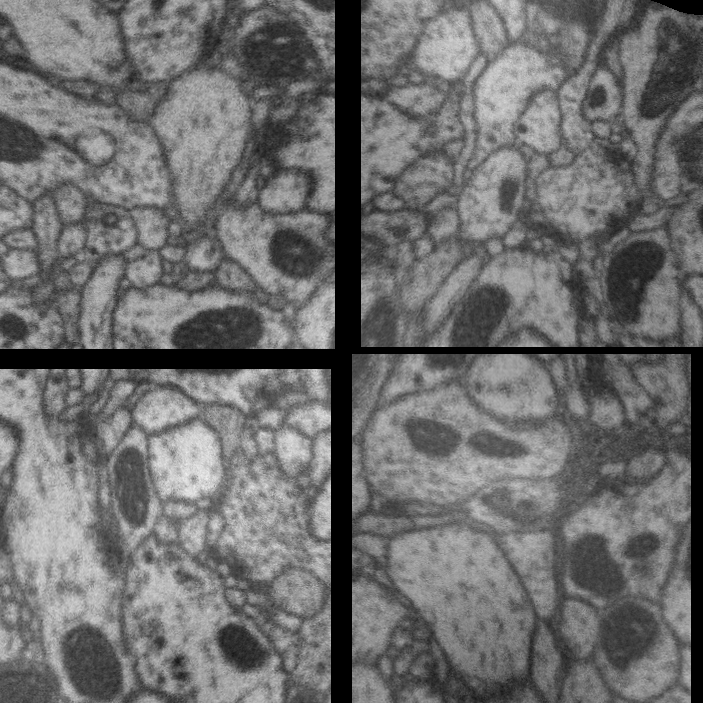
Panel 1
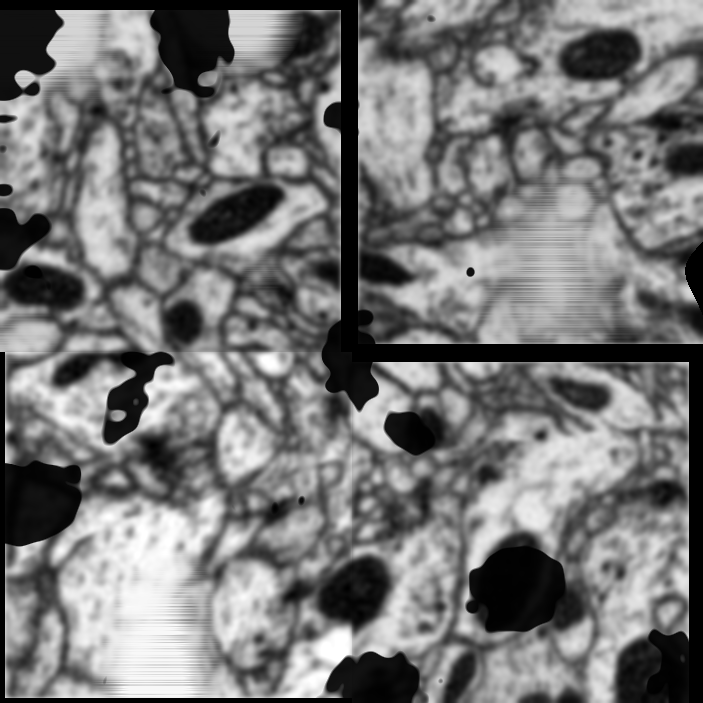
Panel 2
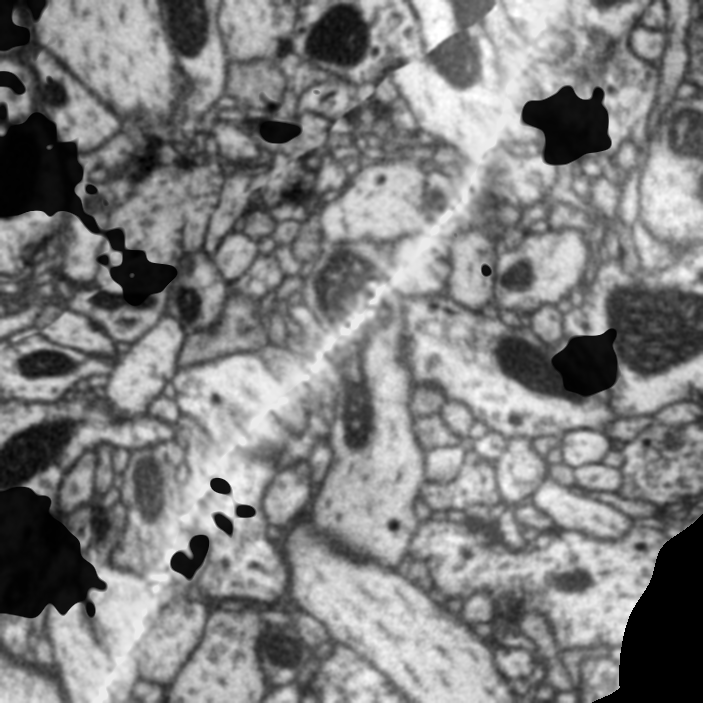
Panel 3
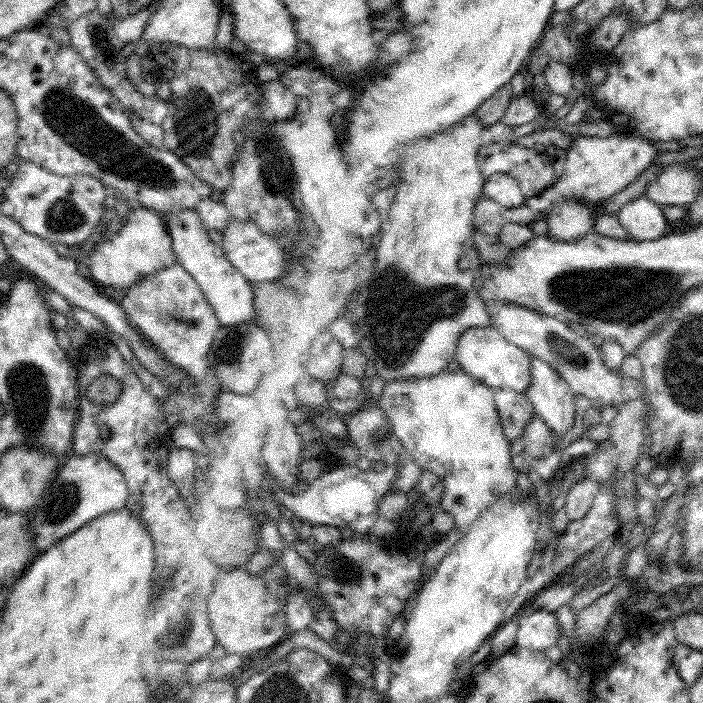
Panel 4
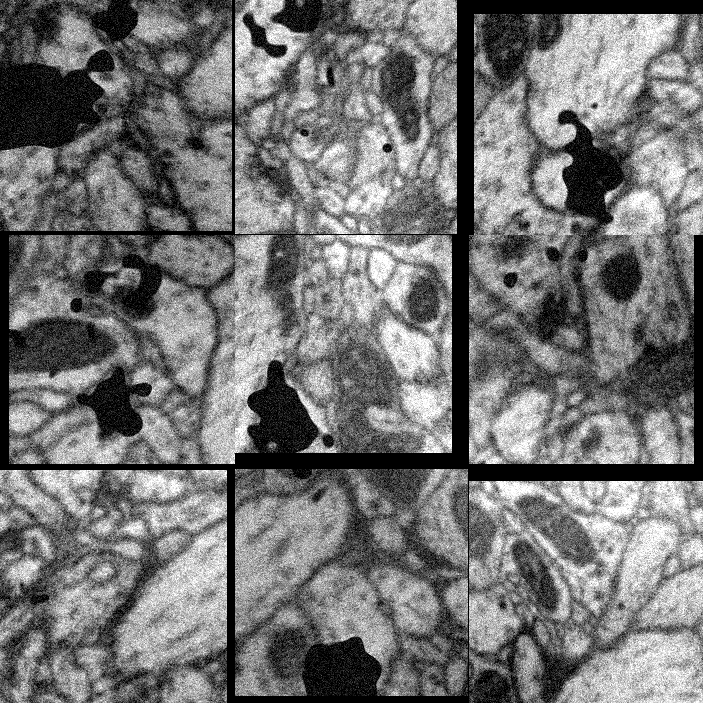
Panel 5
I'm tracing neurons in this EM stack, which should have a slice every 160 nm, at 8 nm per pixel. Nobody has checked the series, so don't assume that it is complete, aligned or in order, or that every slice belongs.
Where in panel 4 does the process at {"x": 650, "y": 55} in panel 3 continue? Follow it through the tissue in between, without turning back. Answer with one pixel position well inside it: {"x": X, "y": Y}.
{"x": 694, "y": 631}

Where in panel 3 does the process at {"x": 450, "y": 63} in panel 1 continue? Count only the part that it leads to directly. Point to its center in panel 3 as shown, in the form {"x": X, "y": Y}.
{"x": 178, "y": 633}

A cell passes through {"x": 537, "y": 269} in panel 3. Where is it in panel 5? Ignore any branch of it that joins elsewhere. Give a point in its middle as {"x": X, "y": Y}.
{"x": 175, "y": 316}

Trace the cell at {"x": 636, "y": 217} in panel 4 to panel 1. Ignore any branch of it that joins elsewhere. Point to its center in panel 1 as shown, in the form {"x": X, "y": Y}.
{"x": 20, "y": 264}

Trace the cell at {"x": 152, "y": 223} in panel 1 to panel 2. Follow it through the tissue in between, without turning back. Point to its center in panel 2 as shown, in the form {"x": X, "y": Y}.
{"x": 451, "y": 180}

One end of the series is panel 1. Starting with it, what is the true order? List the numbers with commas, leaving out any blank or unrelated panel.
1, 2, 3, 4, 5

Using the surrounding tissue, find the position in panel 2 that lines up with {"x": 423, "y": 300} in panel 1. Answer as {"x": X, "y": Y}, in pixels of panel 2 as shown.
{"x": 145, "y": 272}

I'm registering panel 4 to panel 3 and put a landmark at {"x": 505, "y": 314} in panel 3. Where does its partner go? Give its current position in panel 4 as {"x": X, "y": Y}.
{"x": 565, "y": 328}

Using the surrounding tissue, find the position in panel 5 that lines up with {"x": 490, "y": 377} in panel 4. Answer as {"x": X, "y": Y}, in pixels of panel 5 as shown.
{"x": 216, "y": 255}

